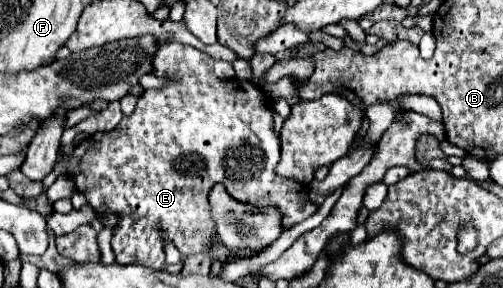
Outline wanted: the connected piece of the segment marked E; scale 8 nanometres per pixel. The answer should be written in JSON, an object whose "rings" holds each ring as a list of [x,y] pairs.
{"rings":[[[179,42],[159,46],[153,60],[153,74],[165,74],[177,78],[177,82],[163,90],[145,90],[131,116],[123,118],[111,132],[97,132],[91,138],[87,136],[81,140],[67,162],[67,174],[75,180],[77,192],[87,198],[87,204],[97,214],[113,212],[121,216],[121,224],[111,240],[118,264],[139,264],[162,270],[165,268],[165,242],[173,242],[183,256],[205,252],[219,258],[219,262],[253,258],[255,252],[251,250],[239,250],[233,254],[221,244],[209,206],[209,192],[215,184],[223,184],[239,202],[277,208],[283,228],[291,228],[295,222],[317,212],[319,206],[311,202],[305,184],[281,178],[275,172],[279,162],[279,138],[273,134],[273,110],[267,106],[269,100],[261,88],[237,78],[219,80],[213,72],[213,58],[209,54]]]}

